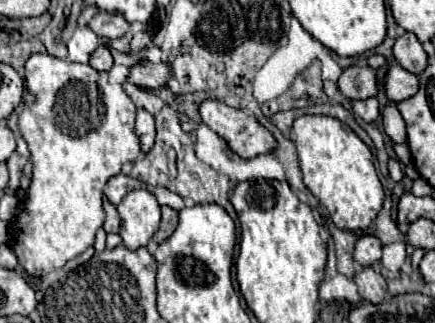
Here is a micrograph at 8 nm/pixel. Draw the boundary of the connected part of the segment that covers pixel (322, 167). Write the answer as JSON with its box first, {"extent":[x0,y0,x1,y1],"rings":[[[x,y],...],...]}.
{"extent":[291,115,385,231],"rings":[[[327,115],[297,117],[291,129],[291,139],[297,145],[303,183],[331,213],[331,221],[339,229],[347,231],[367,229],[377,217],[385,197],[369,147],[353,133],[351,127],[345,127],[339,119]]]}

